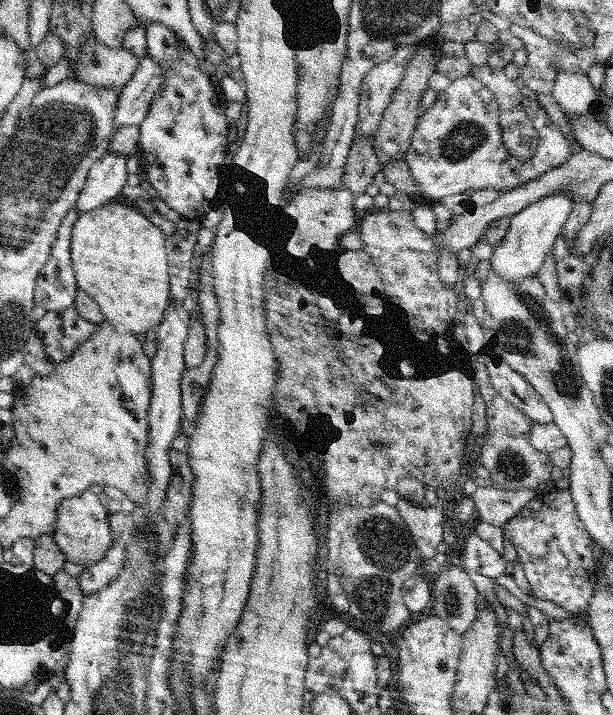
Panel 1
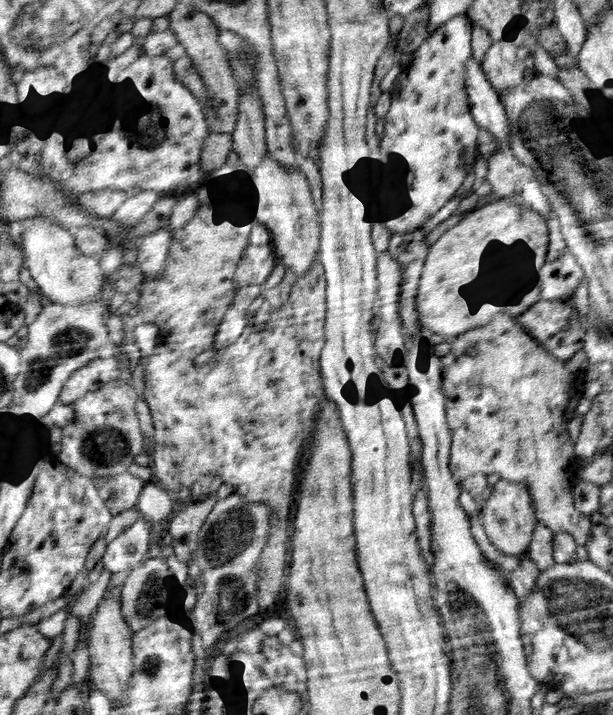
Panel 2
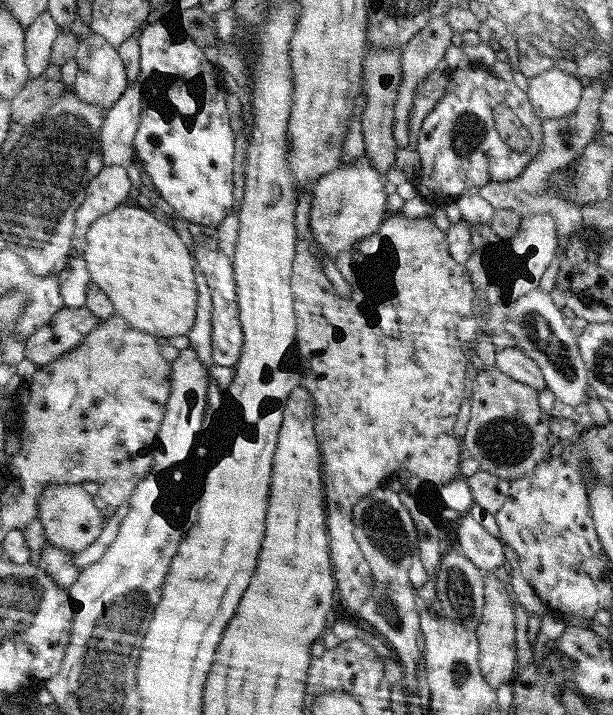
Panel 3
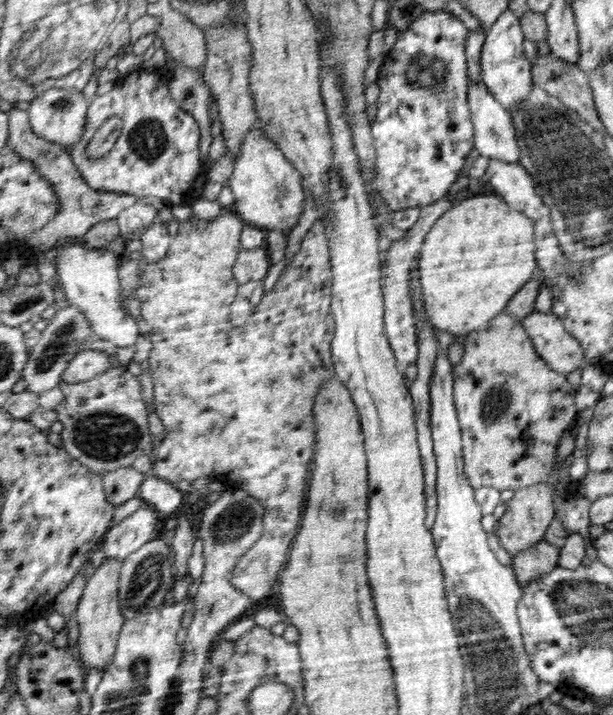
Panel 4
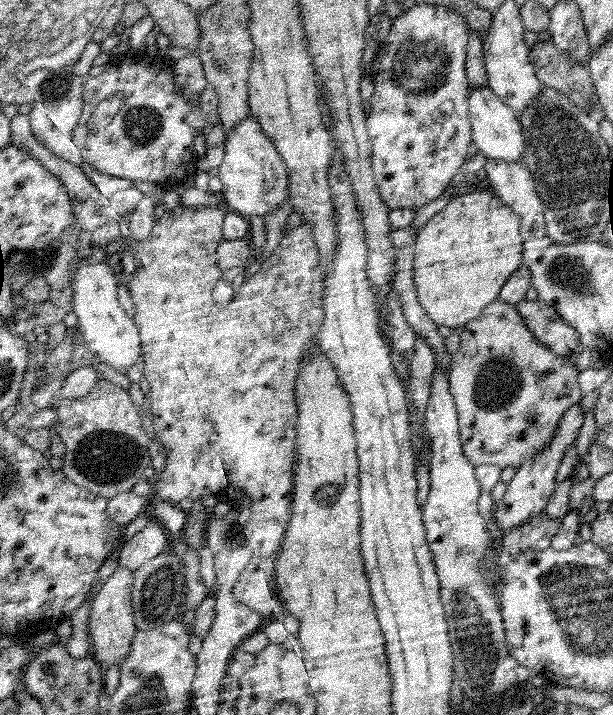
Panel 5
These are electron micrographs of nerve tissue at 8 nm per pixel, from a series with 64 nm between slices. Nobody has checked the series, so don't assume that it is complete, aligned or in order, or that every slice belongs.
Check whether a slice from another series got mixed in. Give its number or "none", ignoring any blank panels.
none

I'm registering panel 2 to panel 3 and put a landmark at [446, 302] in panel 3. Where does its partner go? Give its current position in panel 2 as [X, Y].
[167, 307]

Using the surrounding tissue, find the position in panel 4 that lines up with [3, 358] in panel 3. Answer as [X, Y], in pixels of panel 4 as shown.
[603, 367]

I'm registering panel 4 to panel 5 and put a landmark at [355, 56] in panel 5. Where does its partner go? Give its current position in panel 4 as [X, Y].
[363, 62]

